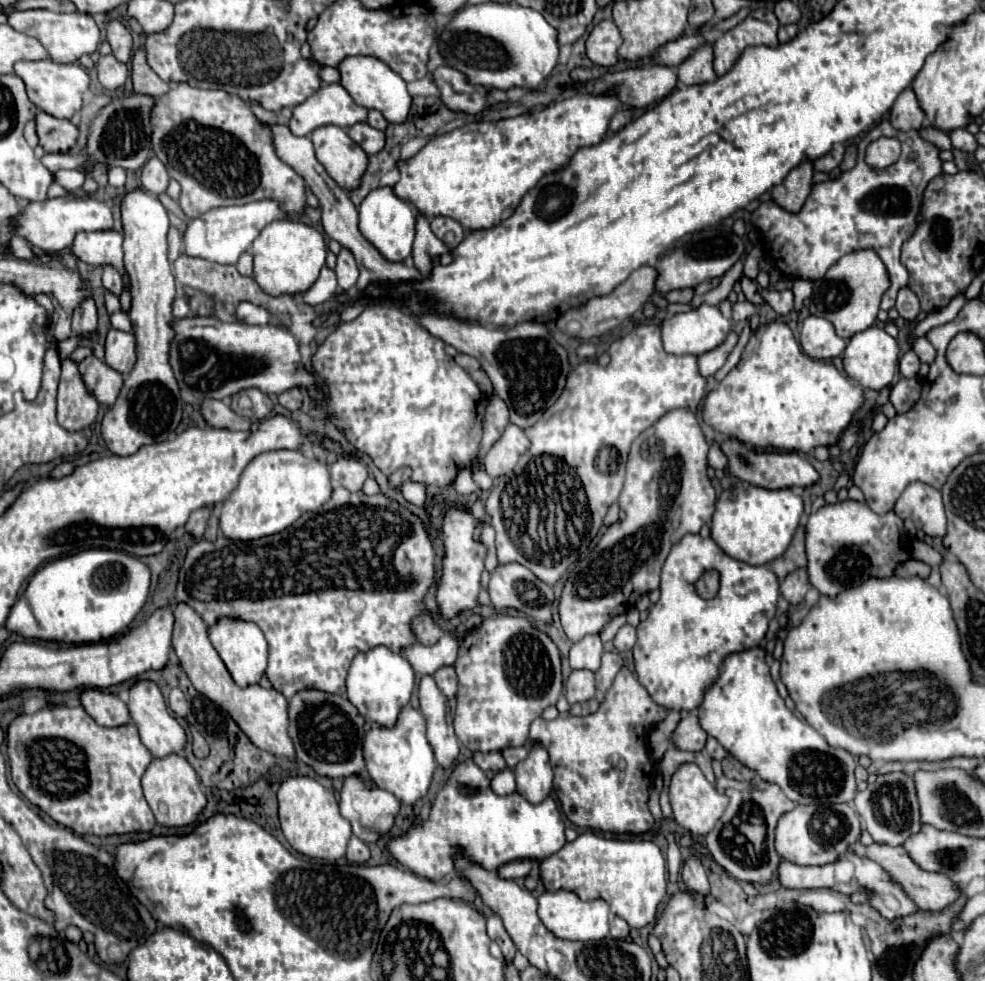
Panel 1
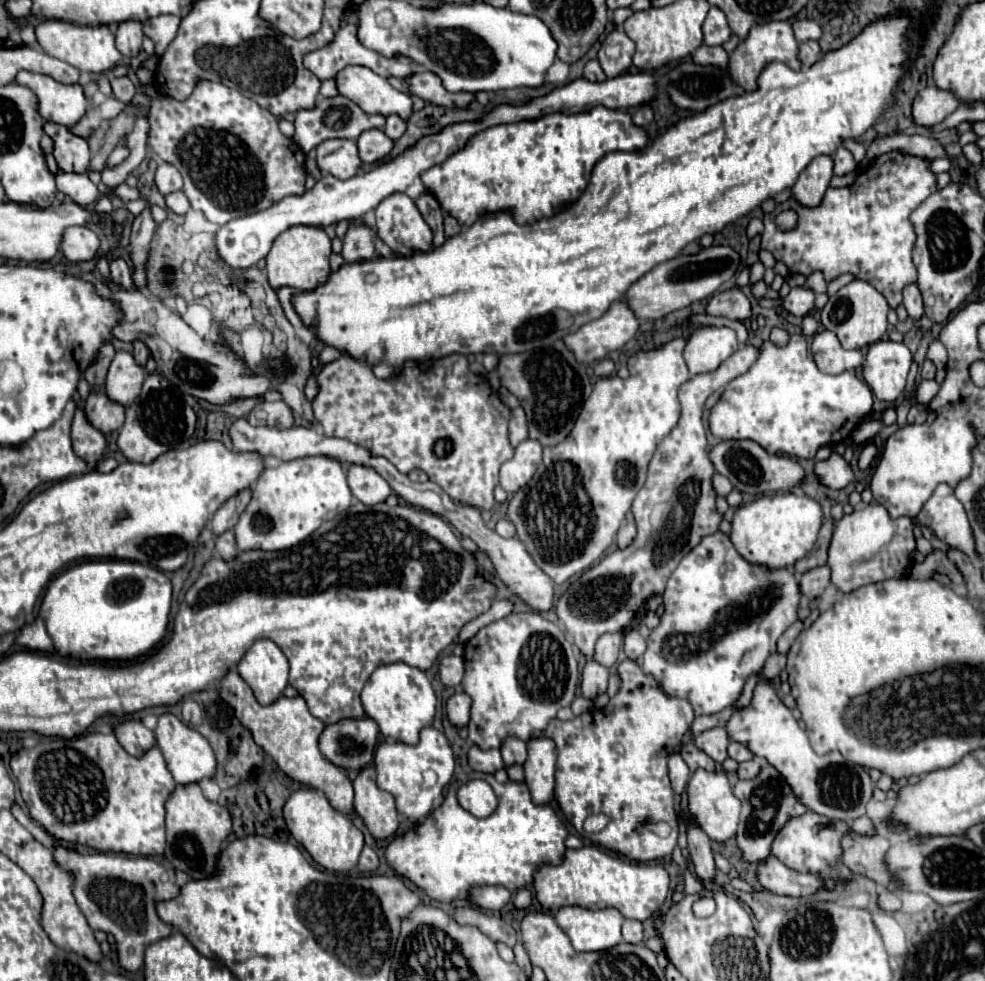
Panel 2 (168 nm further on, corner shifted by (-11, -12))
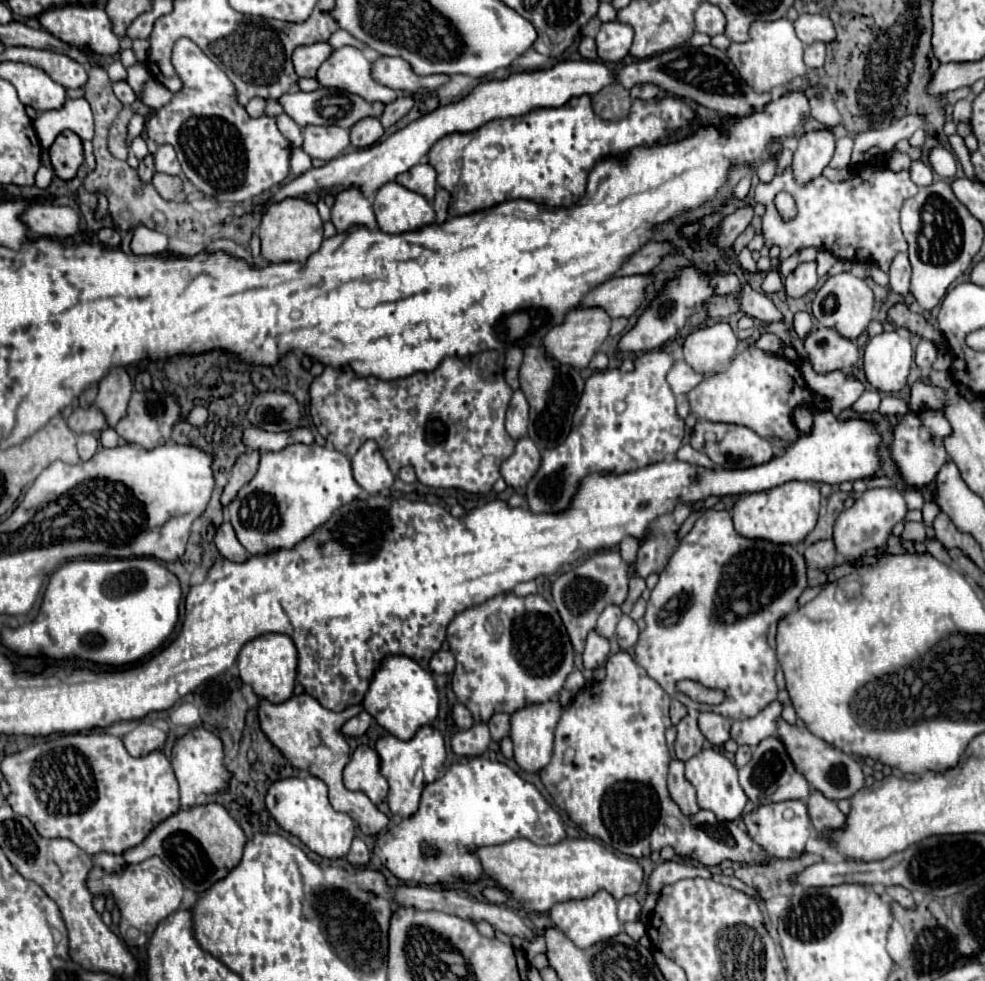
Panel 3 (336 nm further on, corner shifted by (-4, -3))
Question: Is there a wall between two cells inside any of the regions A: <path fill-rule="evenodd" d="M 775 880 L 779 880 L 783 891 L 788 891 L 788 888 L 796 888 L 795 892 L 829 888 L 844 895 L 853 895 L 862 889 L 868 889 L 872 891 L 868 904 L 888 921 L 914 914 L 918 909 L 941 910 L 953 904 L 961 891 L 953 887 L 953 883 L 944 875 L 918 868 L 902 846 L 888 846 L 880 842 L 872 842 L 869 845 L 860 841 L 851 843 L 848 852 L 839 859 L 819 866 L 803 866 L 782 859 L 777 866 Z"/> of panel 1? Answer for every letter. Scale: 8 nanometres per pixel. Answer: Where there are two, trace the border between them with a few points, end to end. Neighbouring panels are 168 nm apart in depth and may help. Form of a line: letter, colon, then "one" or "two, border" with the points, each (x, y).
A: two, border (848, 852), (851, 851), (860, 857), (865, 857), (875, 862), (918, 908)

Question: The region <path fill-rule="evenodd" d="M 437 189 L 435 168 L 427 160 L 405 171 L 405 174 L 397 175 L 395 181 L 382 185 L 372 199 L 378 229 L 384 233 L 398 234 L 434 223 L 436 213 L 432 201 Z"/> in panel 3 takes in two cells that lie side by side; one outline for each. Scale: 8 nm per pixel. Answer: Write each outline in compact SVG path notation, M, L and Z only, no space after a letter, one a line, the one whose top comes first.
M427 160L412 167L412 170L405 171L405 174L397 175L395 182L420 193L430 202L433 201L438 189L435 168Z
M395 181L382 185L372 203L378 229L384 233L406 233L435 222L432 202Z

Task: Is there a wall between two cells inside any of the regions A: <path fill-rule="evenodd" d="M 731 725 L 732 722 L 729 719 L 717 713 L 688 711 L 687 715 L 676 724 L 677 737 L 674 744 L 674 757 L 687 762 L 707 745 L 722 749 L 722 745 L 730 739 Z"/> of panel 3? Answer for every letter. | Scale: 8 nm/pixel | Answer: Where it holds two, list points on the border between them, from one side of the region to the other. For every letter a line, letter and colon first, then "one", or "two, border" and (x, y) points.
A: two, border (697, 713), (698, 729), (708, 744)

